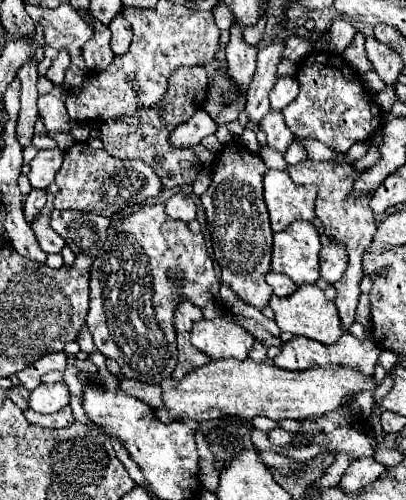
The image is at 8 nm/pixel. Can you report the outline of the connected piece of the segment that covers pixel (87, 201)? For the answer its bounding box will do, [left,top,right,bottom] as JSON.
[54,142,162,216]

